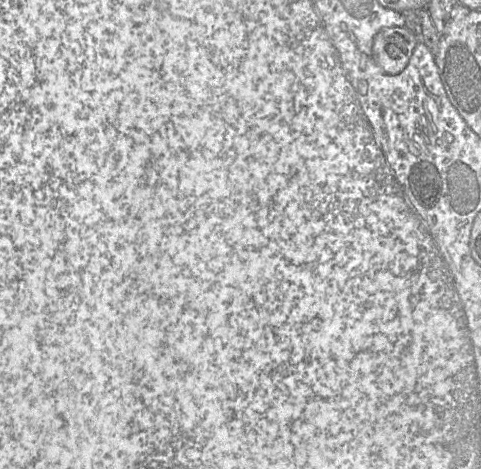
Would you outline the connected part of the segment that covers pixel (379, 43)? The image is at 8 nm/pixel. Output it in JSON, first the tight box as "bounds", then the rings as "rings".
{"bounds":[372,27,418,75],"rings":[[[406,27],[382,28],[374,37],[372,55],[385,73],[396,75],[406,68],[418,42]]]}

